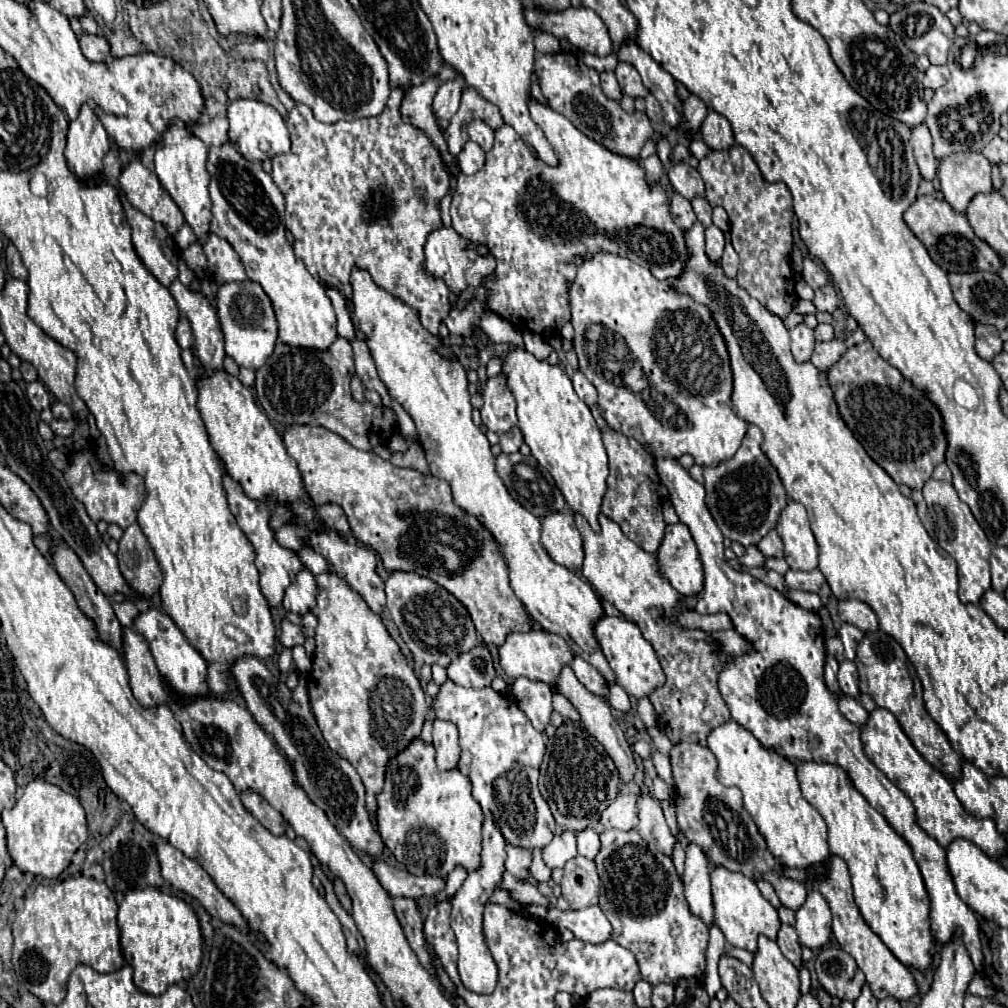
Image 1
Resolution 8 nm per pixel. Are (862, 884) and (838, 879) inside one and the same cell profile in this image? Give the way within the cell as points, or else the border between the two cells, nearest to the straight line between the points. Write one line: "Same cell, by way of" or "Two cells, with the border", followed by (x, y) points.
Two cells, with the border (832, 855), (838, 856), (841, 860), (845, 861), (851, 877), (855, 904), (859, 907), (859, 912), (861, 912), (865, 922), (868, 924)

